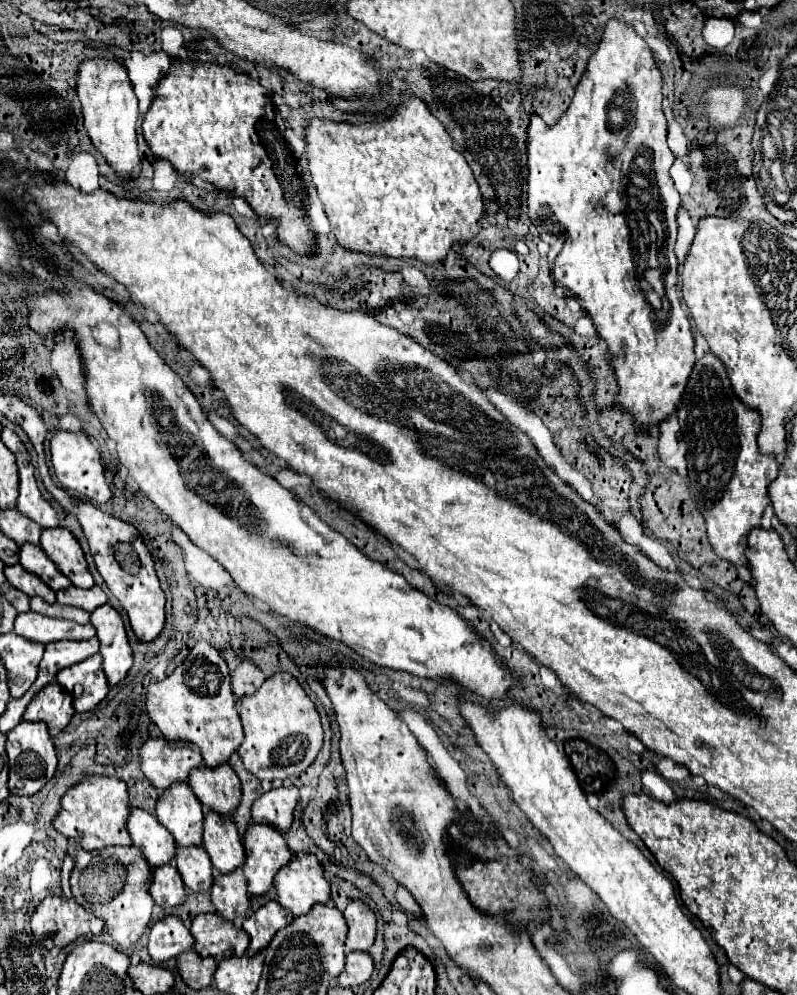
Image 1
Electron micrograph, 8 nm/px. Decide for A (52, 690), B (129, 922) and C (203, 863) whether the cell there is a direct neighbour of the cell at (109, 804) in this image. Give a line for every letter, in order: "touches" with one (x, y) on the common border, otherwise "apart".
A: apart
B: touches (99, 847)
C: apart

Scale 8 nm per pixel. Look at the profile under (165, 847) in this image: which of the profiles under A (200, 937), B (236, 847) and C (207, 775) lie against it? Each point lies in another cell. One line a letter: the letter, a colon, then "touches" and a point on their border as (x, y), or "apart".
A: apart
B: apart
C: apart

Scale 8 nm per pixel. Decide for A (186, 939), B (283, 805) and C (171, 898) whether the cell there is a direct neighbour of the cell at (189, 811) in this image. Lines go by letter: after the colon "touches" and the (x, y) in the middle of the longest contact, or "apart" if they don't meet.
A: apart
B: apart
C: apart

